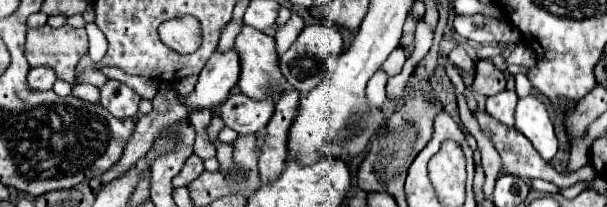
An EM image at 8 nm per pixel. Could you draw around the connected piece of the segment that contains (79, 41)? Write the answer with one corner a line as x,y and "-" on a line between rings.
49,24
27,30
25,58
29,66
51,66
61,80
75,82
75,66
89,50
87,32
73,30
69,24
51,28

